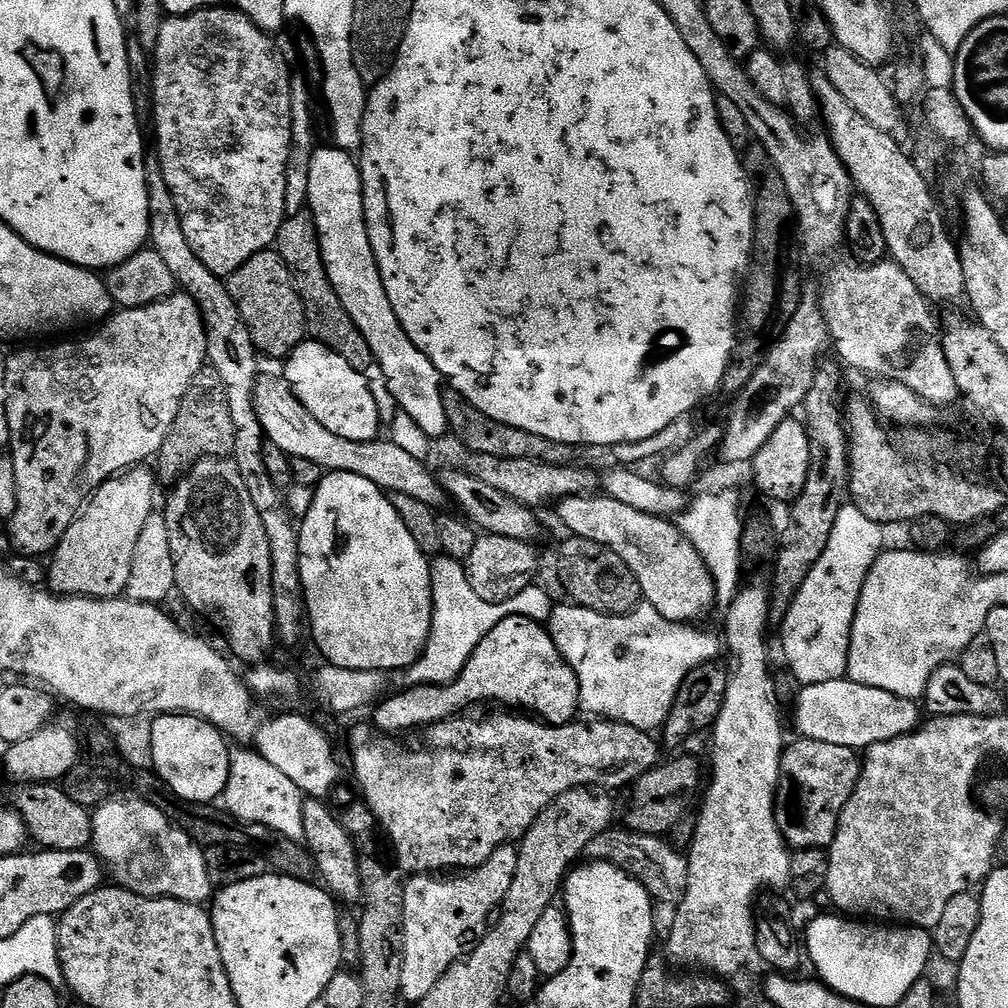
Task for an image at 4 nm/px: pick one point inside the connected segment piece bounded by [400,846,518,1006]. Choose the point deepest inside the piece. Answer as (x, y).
(444, 919)

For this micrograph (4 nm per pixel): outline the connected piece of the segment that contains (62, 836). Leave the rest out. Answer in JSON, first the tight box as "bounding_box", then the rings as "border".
{"bounding_box":[11,783,92,852],"border":[[[59,783],[26,784],[15,789],[16,797],[13,798],[11,807],[22,818],[28,828],[28,835],[33,841],[37,840],[41,849],[53,852],[54,850],[85,851],[92,843],[92,812],[87,808],[78,806],[78,802],[70,802],[70,794],[64,792]]]}

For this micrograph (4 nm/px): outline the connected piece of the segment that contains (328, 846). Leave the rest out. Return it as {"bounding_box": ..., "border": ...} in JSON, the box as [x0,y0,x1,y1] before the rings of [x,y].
{"bounding_box":[302,798,364,906],"border":[[[308,798],[304,801],[302,810],[302,830],[304,831],[303,843],[309,852],[312,853],[312,859],[316,861],[316,870],[323,887],[341,905],[354,906],[350,904],[361,903],[364,890],[362,878],[359,877],[359,864],[361,857],[356,854],[356,844],[353,833],[346,831],[340,824],[340,816],[332,813],[327,808],[325,801],[320,798]]]}

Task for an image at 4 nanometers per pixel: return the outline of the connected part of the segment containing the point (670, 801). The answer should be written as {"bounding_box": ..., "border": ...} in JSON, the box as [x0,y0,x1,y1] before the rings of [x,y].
{"bounding_box":[627,756,706,837],"border":[[[680,756],[677,760],[665,759],[636,781],[632,792],[632,805],[628,808],[627,831],[641,832],[647,836],[667,837],[676,825],[685,819],[688,811],[697,807],[702,796],[706,772],[692,756]]]}

